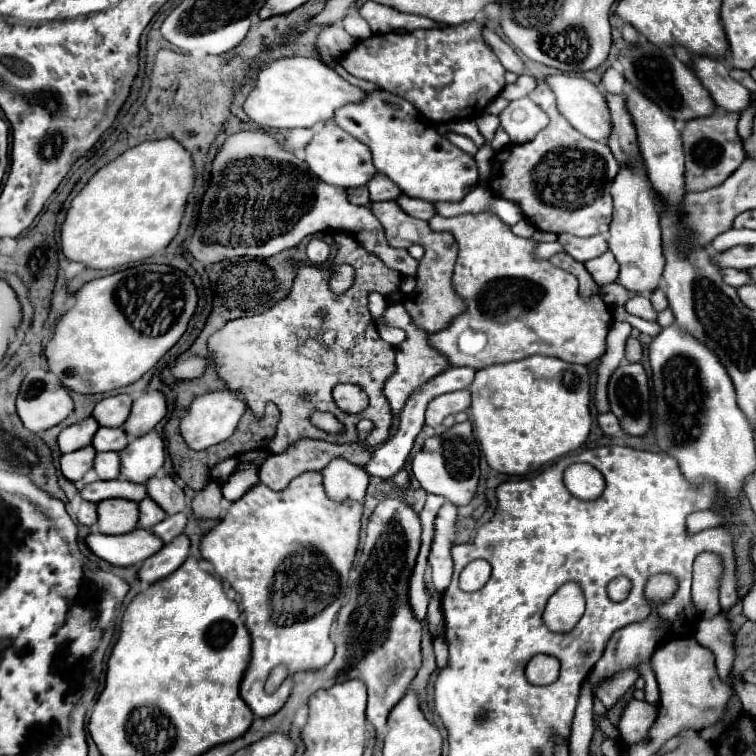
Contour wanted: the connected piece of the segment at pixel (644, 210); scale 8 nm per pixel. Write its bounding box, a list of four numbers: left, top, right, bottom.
[610,168,666,294]

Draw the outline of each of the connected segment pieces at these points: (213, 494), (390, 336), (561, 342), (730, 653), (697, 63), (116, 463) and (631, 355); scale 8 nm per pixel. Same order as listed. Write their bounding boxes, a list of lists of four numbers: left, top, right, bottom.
[[190,482,222,520],[378,324,406,346],[428,212,612,370],[693,614,734,682],[692,58,752,114],[94,452,120,480],[626,338,642,362]]

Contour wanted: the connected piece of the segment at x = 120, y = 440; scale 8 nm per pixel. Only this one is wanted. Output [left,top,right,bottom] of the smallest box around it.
[92,428,128,448]

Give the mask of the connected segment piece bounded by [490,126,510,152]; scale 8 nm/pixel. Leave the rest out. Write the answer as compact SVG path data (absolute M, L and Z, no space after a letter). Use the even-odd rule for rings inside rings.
M500 126L498 130L496 130L496 134L494 134L494 140L490 142L490 146L498 152L498 150L502 150L504 146L508 146L510 144L510 136L506 134L506 130Z

